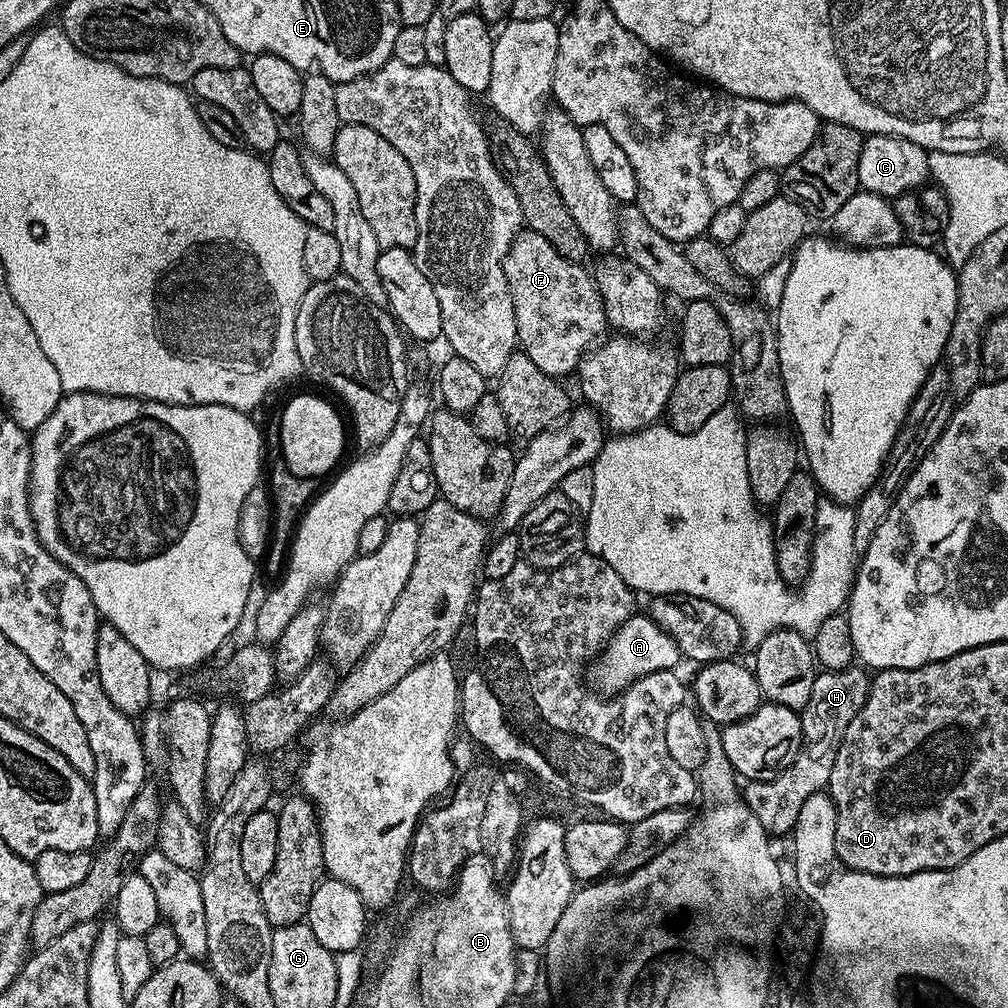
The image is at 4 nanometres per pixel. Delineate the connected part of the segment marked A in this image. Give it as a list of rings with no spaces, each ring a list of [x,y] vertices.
[[[633,614],[626,622],[622,622],[620,627],[616,629],[615,634],[606,641],[602,649],[602,655],[604,657],[601,658],[600,665],[596,668],[597,685],[595,684],[595,687],[604,694],[615,694],[623,691],[640,676],[645,676],[651,672],[666,672],[675,669],[677,667],[675,664],[681,663],[682,660],[680,647],[676,645],[674,638],[668,632],[661,630],[653,622],[651,616],[647,614]]]

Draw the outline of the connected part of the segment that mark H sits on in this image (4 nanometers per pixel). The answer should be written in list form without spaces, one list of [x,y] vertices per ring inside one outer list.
[[[853,666],[851,668],[842,668],[833,672],[817,671],[816,681],[814,682],[814,691],[810,694],[810,702],[800,712],[800,721],[802,722],[802,732],[804,734],[804,744],[800,747],[800,752],[796,760],[790,766],[786,766],[776,775],[771,776],[768,780],[750,780],[743,785],[742,798],[754,810],[758,822],[773,837],[791,833],[798,822],[798,814],[810,798],[810,794],[823,792],[830,782],[830,770],[834,770],[834,758],[838,758],[838,746],[846,734],[846,730],[857,723],[856,715],[865,711],[869,703],[868,691],[871,690],[872,684],[868,681],[869,673],[863,667]]]

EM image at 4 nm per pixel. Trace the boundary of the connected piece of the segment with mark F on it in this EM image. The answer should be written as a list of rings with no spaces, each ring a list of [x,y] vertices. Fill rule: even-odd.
[[[531,230],[521,231],[512,249],[504,259],[504,273],[508,289],[514,302],[514,318],[516,319],[516,339],[519,347],[528,355],[530,362],[542,370],[542,374],[565,378],[577,371],[580,361],[597,342],[605,339],[609,331],[608,315],[602,302],[602,294],[596,285],[595,275],[584,269],[583,263],[567,260],[542,238],[542,234]]]

